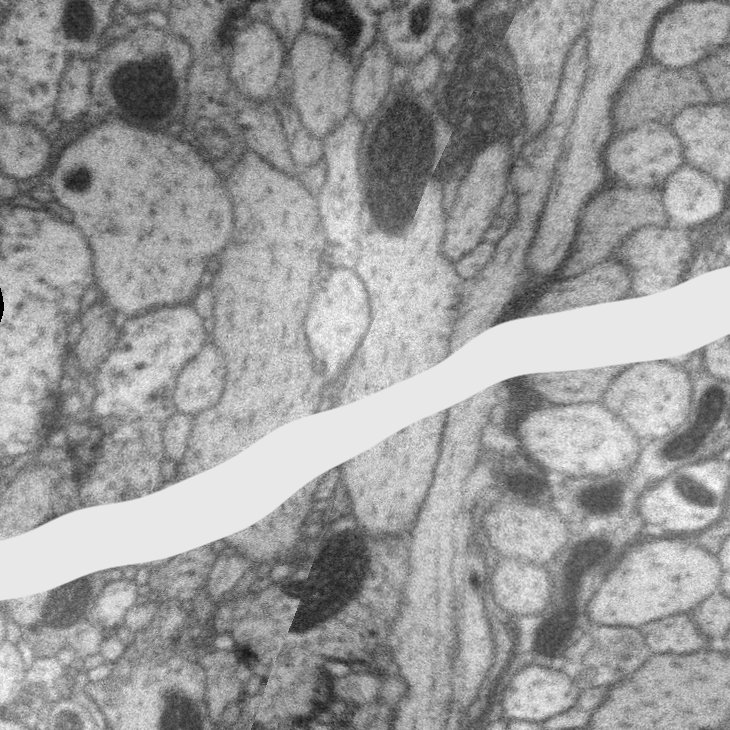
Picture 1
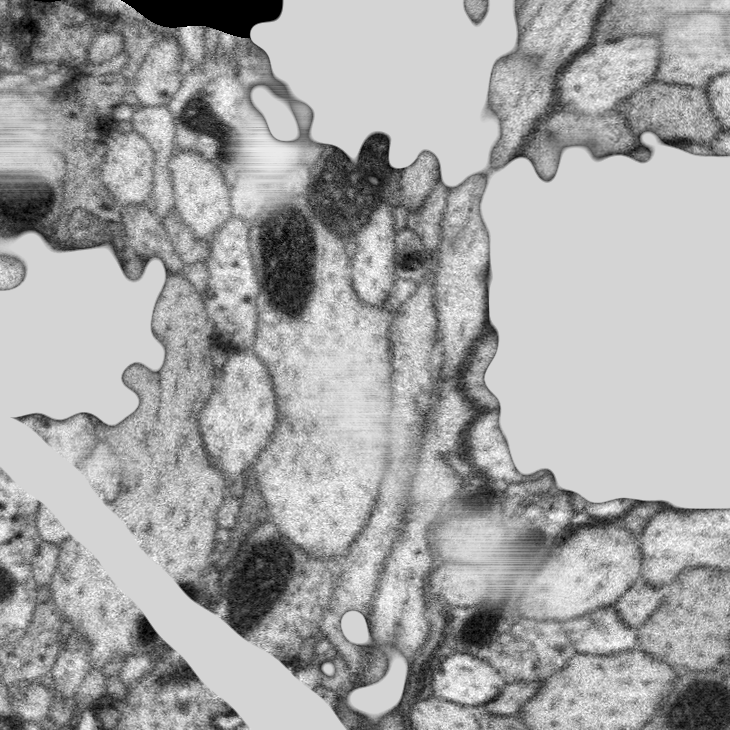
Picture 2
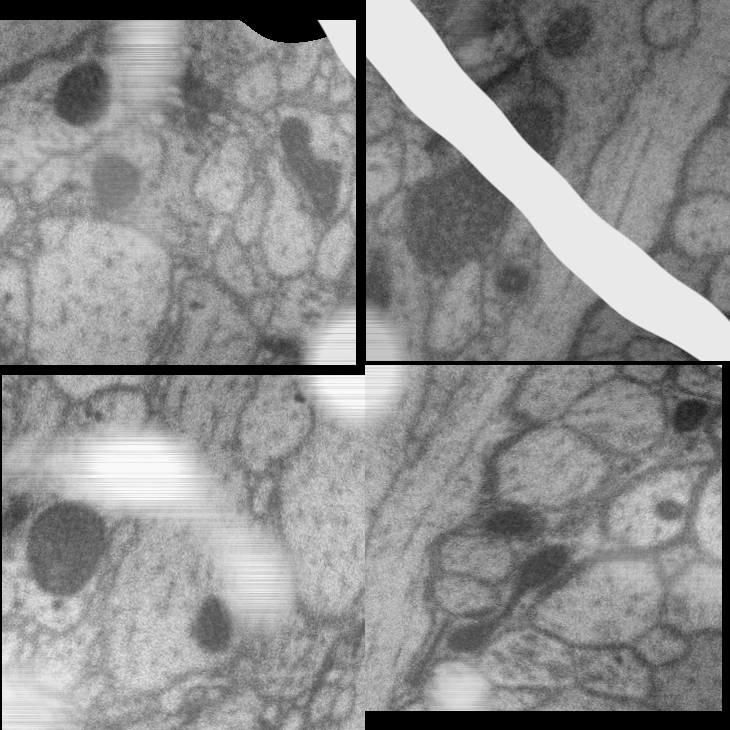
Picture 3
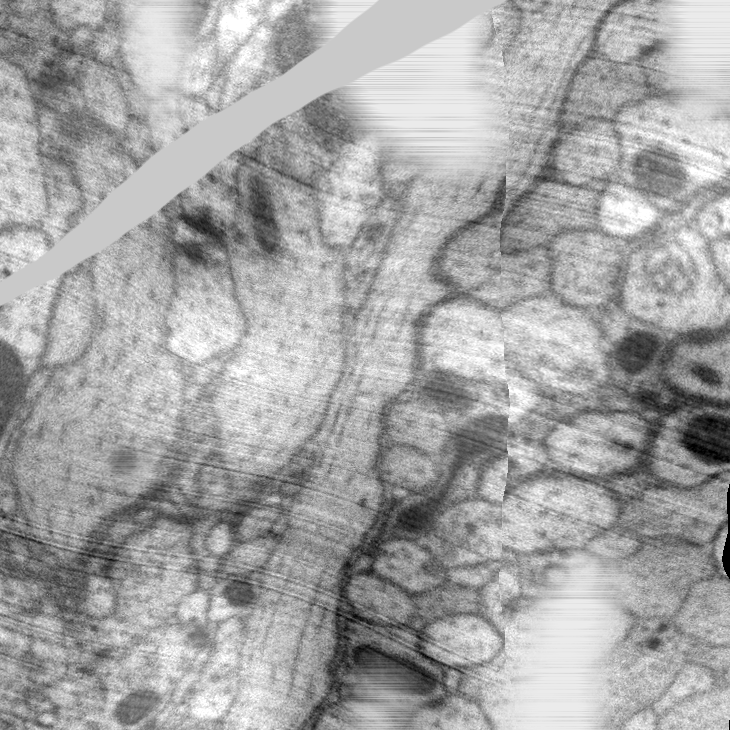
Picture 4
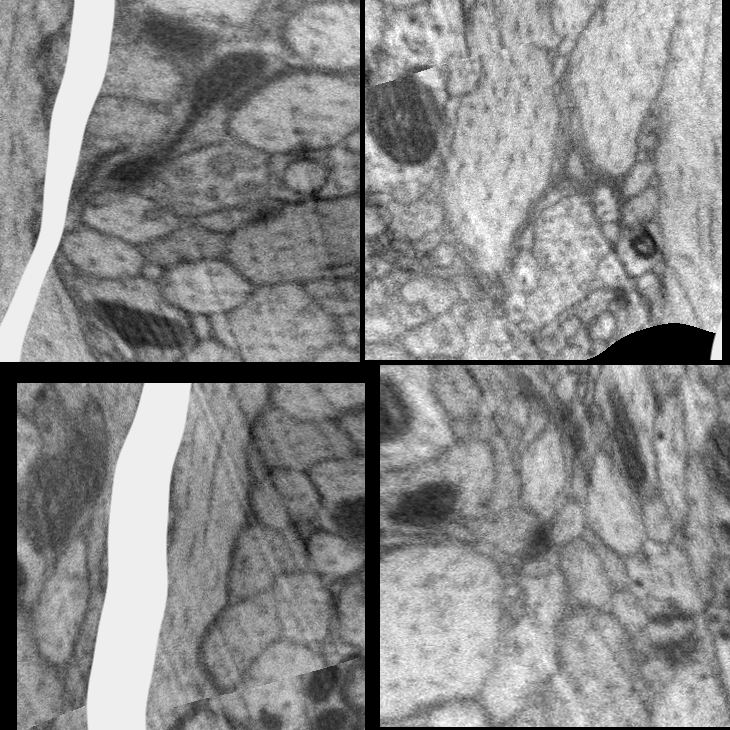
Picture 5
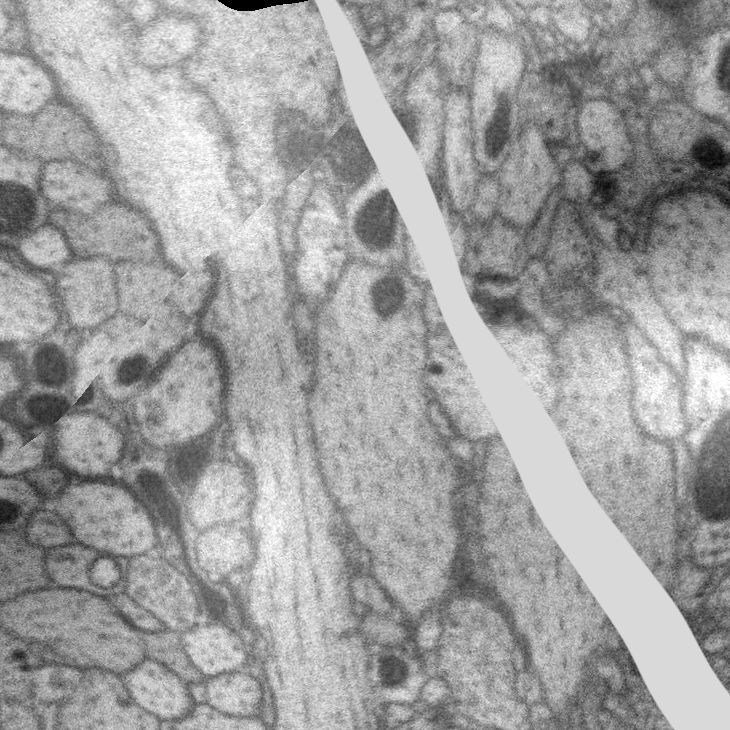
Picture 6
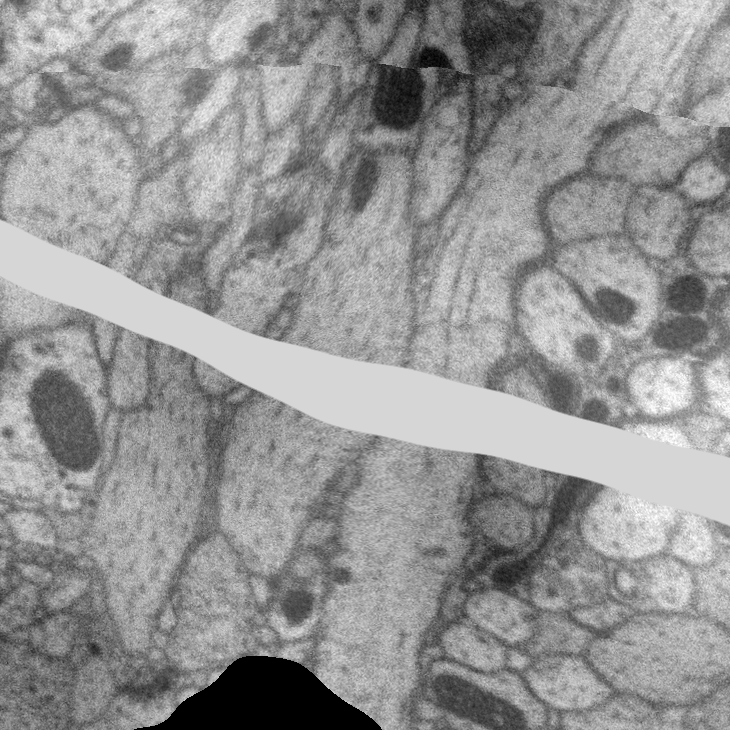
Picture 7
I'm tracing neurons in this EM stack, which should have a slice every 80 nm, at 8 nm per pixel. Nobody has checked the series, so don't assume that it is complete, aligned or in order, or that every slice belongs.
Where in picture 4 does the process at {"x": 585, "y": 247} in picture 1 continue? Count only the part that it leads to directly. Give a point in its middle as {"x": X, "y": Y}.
{"x": 546, "y": 209}

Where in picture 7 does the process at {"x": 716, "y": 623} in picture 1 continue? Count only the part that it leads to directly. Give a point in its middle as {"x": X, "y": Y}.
{"x": 693, "y": 544}

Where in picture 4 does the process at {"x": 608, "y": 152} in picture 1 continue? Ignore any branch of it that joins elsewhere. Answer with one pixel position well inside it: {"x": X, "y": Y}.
{"x": 592, "y": 151}

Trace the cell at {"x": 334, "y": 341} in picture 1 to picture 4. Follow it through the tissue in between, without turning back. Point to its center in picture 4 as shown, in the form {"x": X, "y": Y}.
{"x": 207, "y": 315}

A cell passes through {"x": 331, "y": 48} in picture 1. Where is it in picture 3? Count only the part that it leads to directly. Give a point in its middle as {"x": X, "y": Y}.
{"x": 286, "y": 242}

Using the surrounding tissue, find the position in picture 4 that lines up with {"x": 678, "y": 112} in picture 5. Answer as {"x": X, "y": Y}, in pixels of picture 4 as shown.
{"x": 330, "y": 458}

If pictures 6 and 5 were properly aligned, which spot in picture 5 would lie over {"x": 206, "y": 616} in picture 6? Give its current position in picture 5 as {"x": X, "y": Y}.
{"x": 146, "y": 192}

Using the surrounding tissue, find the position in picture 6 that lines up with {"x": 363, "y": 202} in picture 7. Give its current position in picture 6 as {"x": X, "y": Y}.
{"x": 383, "y": 317}

